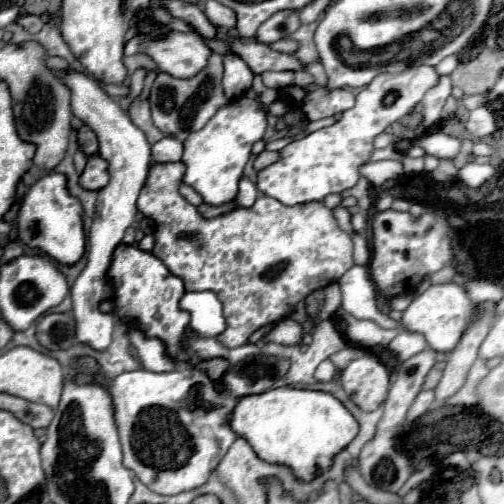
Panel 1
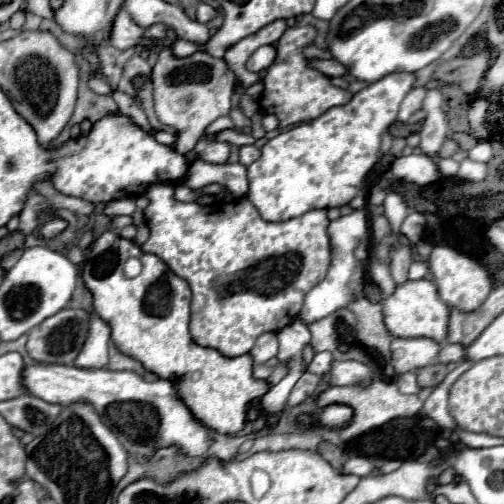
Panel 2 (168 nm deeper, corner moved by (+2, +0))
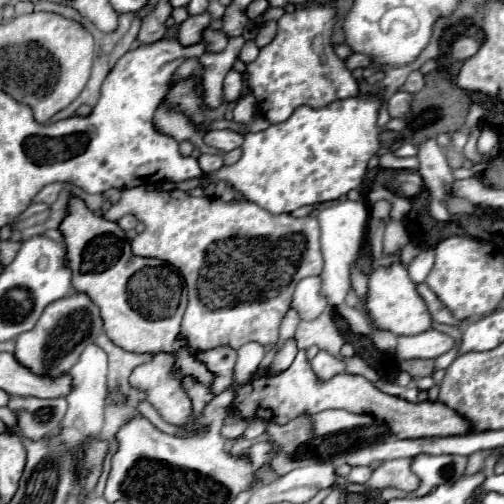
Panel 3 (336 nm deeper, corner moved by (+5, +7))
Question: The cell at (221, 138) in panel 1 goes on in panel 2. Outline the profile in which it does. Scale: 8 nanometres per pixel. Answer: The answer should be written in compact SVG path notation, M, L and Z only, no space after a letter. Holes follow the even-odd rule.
M210 134L210 136L202 136L194 150L200 154L200 160L222 164L222 162L226 162L226 158L230 154L230 144L228 142L216 142L214 136Z

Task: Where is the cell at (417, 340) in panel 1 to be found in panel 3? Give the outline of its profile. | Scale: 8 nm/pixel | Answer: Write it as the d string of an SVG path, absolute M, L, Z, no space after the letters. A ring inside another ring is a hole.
M429 329L429 331L423 331L419 335L399 337L395 357L397 357L397 361L435 359L435 357L443 355L445 351L449 351L453 345L455 345L455 341L449 335L439 333L435 329Z

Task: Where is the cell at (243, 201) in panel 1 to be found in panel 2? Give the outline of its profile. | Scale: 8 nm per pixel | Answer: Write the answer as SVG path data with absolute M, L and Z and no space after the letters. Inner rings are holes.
M194 160L188 176L184 180L186 186L200 190L206 184L222 184L226 186L236 198L238 196L246 196L248 192L248 180L246 180L246 166L242 166L240 162L236 164L208 164L204 160Z

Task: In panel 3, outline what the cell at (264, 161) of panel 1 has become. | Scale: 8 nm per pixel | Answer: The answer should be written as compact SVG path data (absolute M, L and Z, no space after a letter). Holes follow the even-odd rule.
M209 131L205 135L205 143L211 145L211 147L217 147L221 151L233 151L233 149L239 149L243 145L243 135L241 133L235 133L235 131Z

